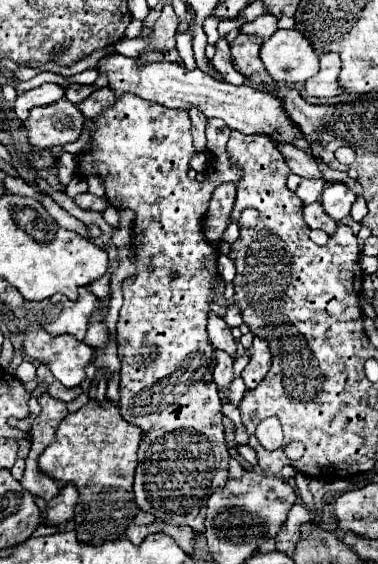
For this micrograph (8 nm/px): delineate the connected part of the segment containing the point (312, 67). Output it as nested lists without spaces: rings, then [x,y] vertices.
[[[278,30],[262,44],[260,58],[278,84],[306,82],[318,74],[318,54],[298,30]]]

